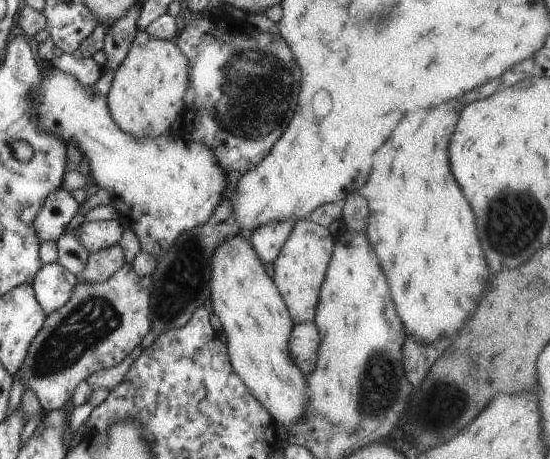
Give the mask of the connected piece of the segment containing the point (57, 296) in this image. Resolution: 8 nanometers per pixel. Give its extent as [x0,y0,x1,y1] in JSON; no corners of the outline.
[31,262,77,315]

